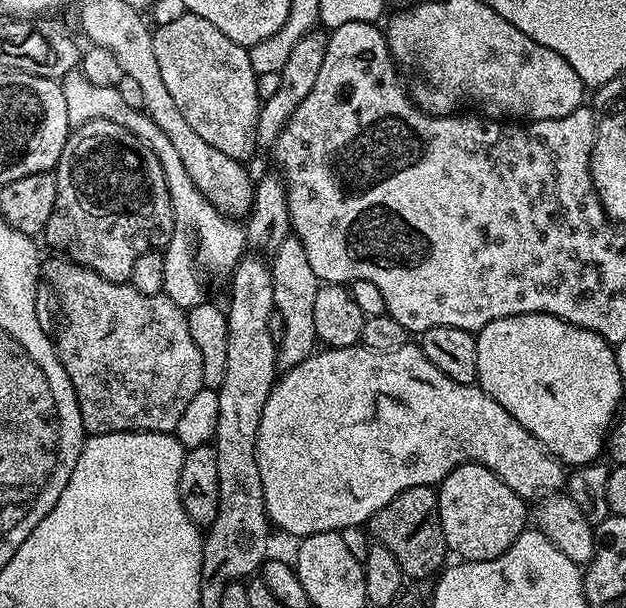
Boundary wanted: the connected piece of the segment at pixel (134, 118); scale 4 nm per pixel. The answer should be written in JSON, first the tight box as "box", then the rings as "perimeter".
{"box":[61,72,247,308],"perimeter":[[[72,72],[61,79],[65,108],[67,109],[67,125],[71,128],[84,126],[89,120],[113,120],[113,124],[121,124],[133,132],[146,146],[151,149],[153,156],[161,160],[161,168],[165,172],[165,184],[169,188],[169,200],[175,217],[175,231],[171,243],[162,251],[165,264],[165,280],[163,293],[173,304],[190,308],[205,301],[203,294],[202,266],[212,266],[215,270],[230,272],[234,270],[239,259],[245,253],[247,232],[239,226],[234,217],[221,213],[197,188],[181,164],[181,156],[177,156],[177,148],[173,148],[169,136],[153,124],[153,120],[143,110],[134,110],[121,100],[118,86],[101,87],[90,83],[81,72]]]}

